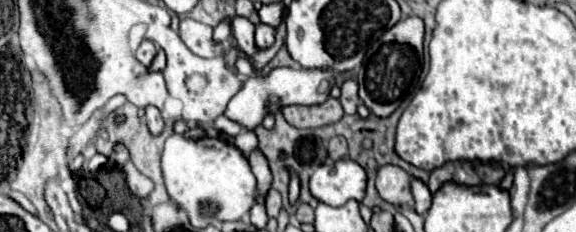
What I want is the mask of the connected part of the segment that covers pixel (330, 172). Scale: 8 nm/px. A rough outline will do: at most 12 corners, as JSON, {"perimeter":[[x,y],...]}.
{"perimeter":[[351,159],[323,163],[309,189],[321,203],[361,203],[367,173]]}

